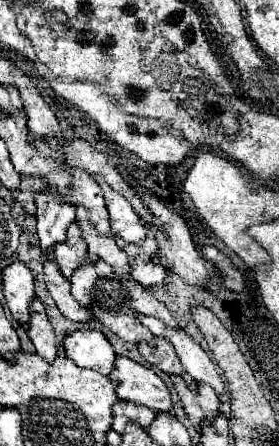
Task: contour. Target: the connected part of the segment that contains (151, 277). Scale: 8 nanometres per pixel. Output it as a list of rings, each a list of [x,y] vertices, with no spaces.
[[[146,237],[140,243],[126,243],[122,247],[128,255],[128,265],[130,265],[130,275],[140,281],[144,287],[152,287],[152,285],[160,285],[166,277],[166,269],[162,269],[162,265],[158,265],[158,261],[154,261],[154,253],[156,249],[156,241],[152,237]]]

